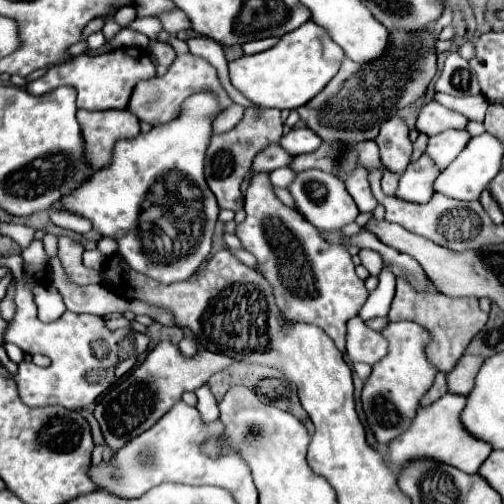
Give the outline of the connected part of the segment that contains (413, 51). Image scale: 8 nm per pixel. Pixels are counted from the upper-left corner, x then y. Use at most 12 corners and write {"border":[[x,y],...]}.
{"border":[[429,27],[343,59],[299,117],[323,141],[371,141],[437,73]]}

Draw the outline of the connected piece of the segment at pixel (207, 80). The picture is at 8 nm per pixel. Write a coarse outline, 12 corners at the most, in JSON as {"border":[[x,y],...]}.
{"border":[[191,53],[177,55],[167,75],[139,81],[129,109],[151,125],[179,115],[199,91],[229,95],[217,71]]}

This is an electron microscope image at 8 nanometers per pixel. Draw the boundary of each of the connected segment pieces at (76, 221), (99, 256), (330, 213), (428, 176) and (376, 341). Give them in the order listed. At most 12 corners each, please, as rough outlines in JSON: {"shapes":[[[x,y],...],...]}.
{"shapes":[[[51,209],[57,227],[89,233],[91,221],[69,211]],[[99,249],[85,251],[83,263],[91,269],[105,265],[105,255]],[[303,171],[289,187],[299,213],[339,231],[359,215],[331,173]],[[421,155],[401,175],[397,197],[427,203],[439,169]],[[363,319],[347,323],[347,357],[375,365],[387,341]]]}

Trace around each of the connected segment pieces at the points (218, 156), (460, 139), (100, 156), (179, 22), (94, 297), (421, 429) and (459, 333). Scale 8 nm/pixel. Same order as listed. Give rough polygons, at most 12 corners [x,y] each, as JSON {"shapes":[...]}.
{"shapes":[[[247,109],[211,137],[205,181],[221,209],[243,205],[241,181],[279,143],[279,109]],[[467,129],[429,137],[425,153],[443,171],[465,149]],[[81,109],[85,155],[111,163],[115,141],[139,135],[129,109]],[[181,9],[163,13],[159,19],[171,35],[191,29]],[[57,257],[49,283],[73,313],[109,315],[133,311],[163,325],[171,315],[141,301],[127,301],[103,285],[75,285]],[[465,395],[421,407],[391,463],[431,457],[477,473],[493,447],[463,427]],[[397,279],[389,321],[431,333],[427,357],[447,373],[489,315],[479,299],[419,293]]]}

